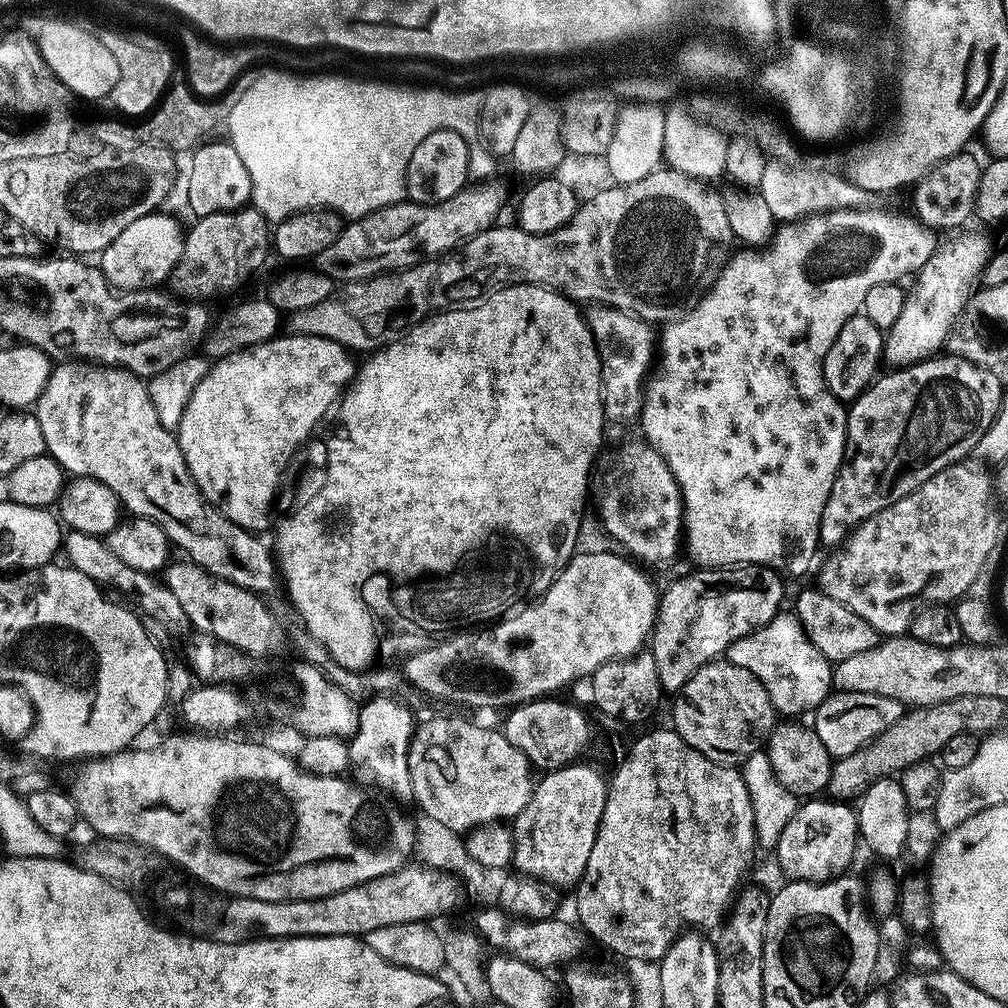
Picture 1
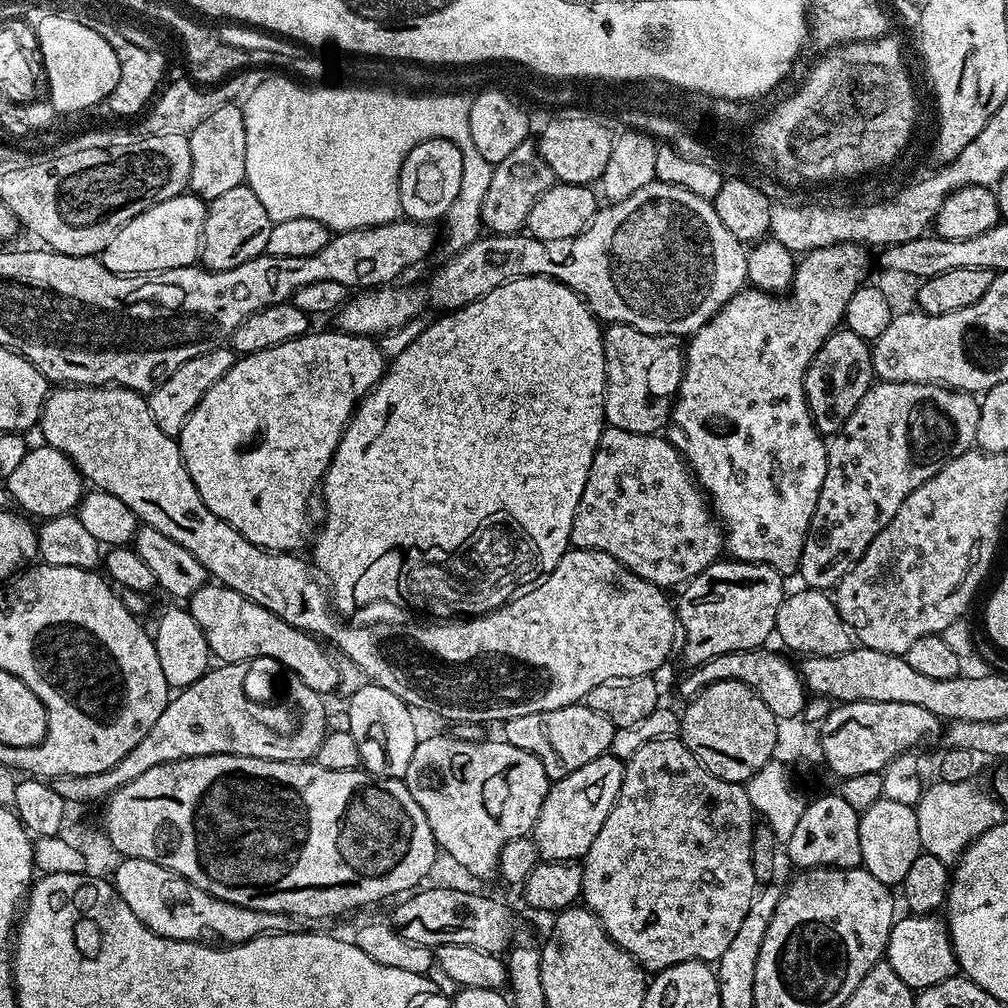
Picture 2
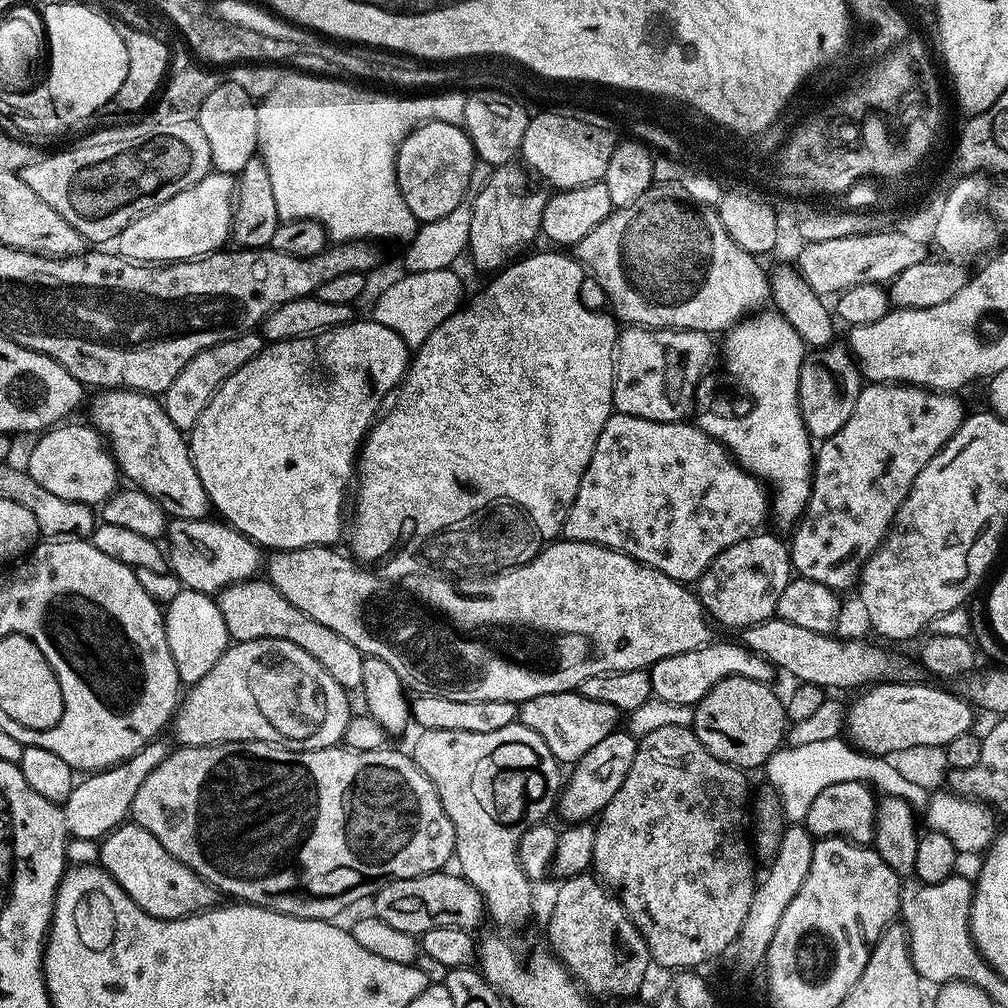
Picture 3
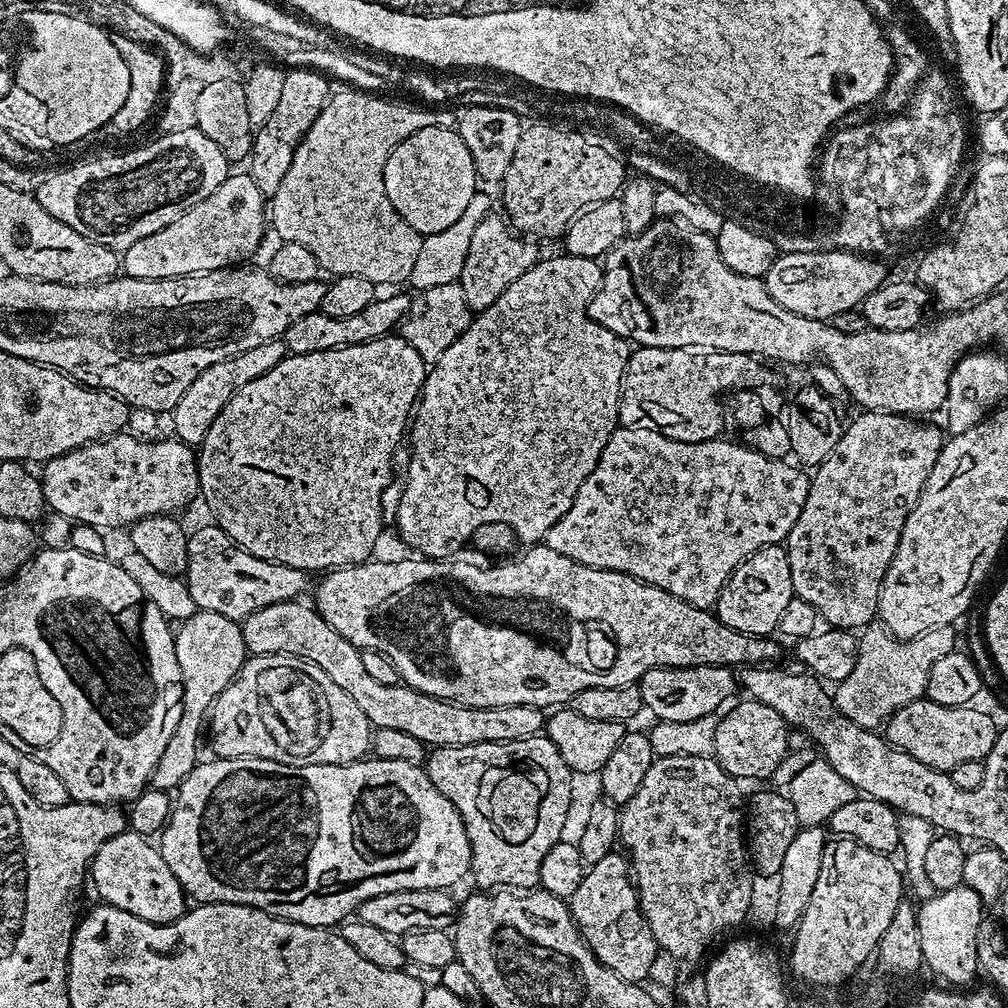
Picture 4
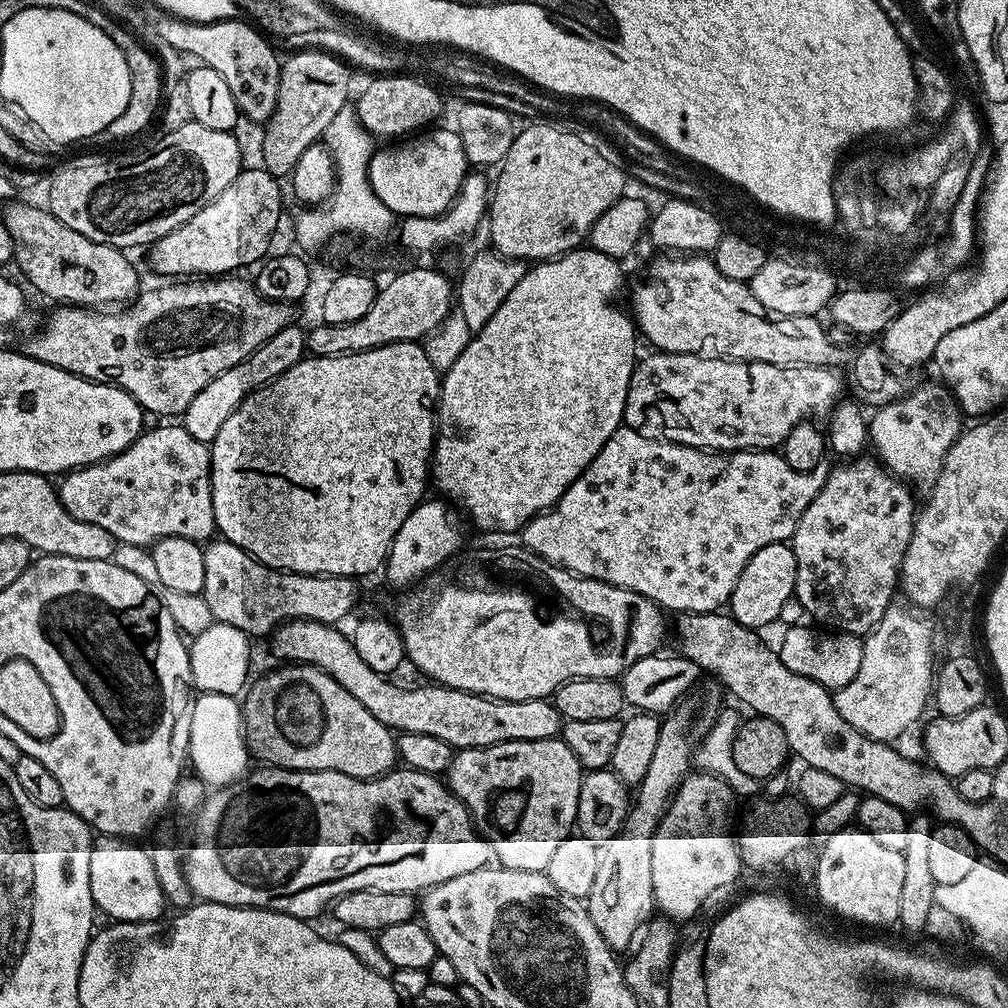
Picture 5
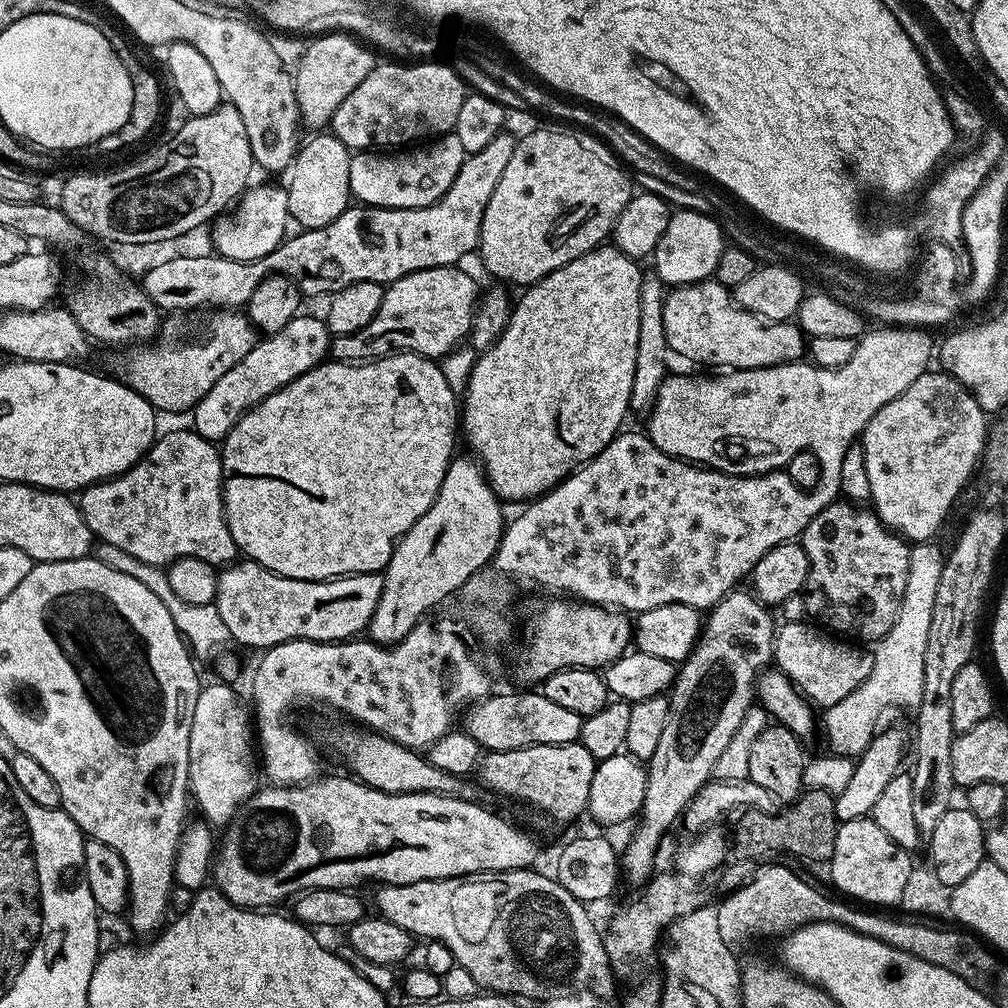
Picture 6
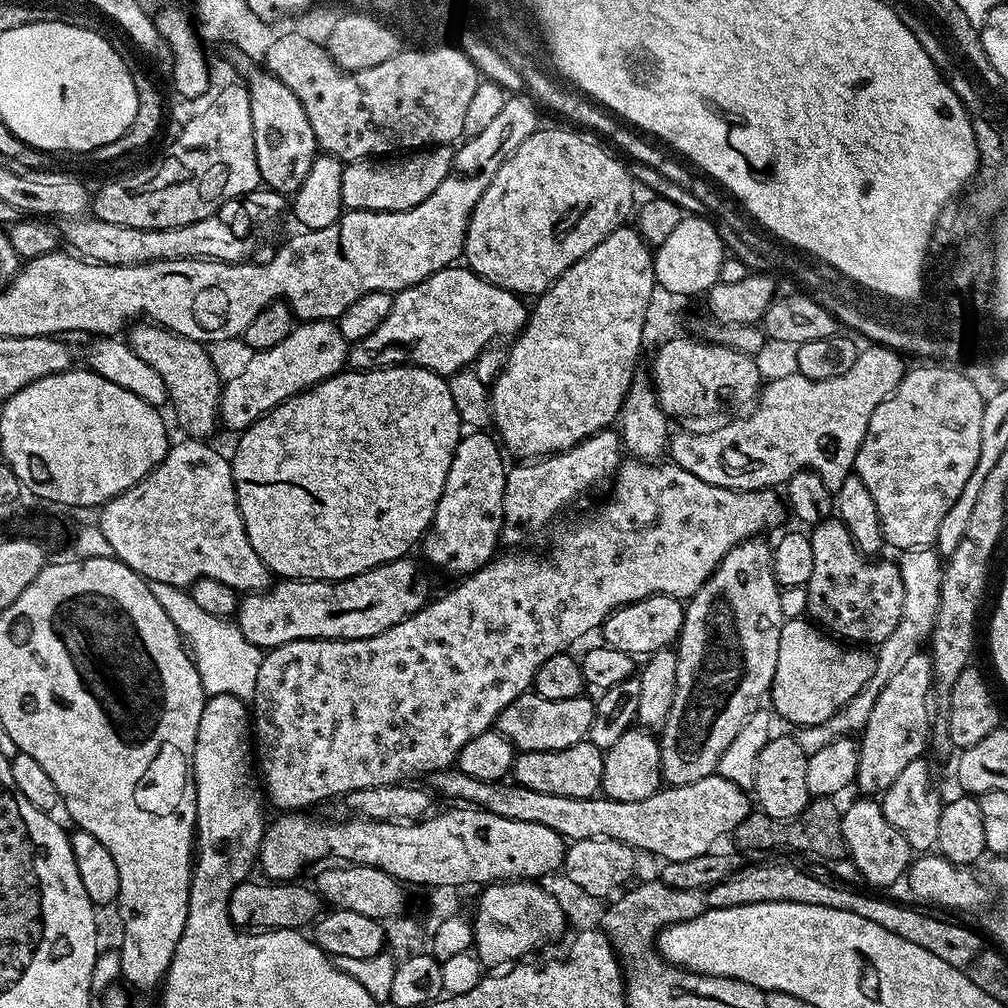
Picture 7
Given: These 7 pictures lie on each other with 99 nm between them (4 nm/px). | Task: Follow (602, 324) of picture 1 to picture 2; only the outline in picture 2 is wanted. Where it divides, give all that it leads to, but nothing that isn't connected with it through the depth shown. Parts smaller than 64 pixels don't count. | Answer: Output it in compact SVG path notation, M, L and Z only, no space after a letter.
M612 324L602 332L604 338L604 419L616 428L626 428L631 432L650 432L659 429L659 424L666 420L666 412L652 408L656 400L675 397L680 391L680 382L684 376L686 363L682 344L663 336L660 332L643 332L632 324Z

